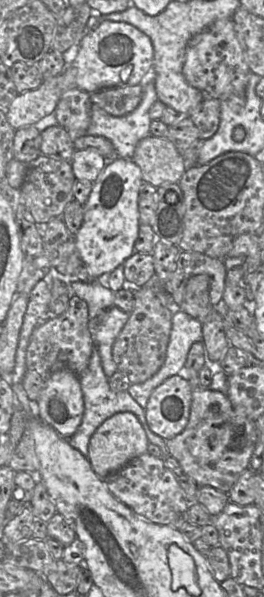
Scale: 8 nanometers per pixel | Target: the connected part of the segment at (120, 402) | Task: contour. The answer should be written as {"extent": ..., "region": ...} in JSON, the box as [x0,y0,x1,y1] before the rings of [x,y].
{"extent":[67,347,170,460],"region":[[[97,347],[94,348],[88,367],[81,375],[80,382],[84,396],[84,414],[78,430],[67,441],[89,460],[89,443],[98,427],[108,418],[120,412],[131,412],[137,416],[148,437],[148,441],[157,445],[163,456],[170,456],[166,440],[156,435],[149,427],[144,409],[133,399],[128,391],[115,392],[110,388],[109,378],[104,373]]]}

